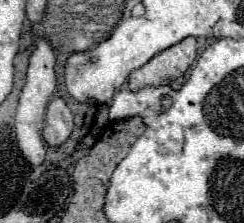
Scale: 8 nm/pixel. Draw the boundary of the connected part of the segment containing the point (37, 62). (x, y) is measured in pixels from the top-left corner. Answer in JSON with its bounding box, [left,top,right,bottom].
[16,39,56,167]

